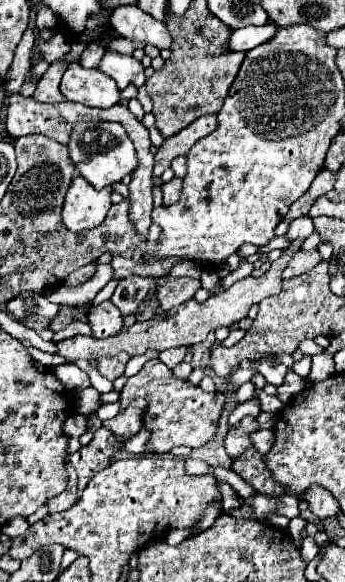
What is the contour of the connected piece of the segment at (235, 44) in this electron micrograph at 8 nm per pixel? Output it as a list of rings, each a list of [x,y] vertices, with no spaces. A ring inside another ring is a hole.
[[[267,23],[263,27],[241,27],[231,31],[227,39],[227,47],[229,51],[249,51],[251,47],[257,47],[259,43],[265,43],[267,39],[271,39],[275,31],[277,31],[277,25],[273,23]]]

